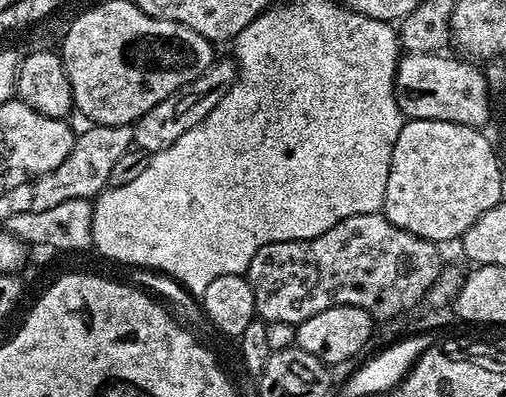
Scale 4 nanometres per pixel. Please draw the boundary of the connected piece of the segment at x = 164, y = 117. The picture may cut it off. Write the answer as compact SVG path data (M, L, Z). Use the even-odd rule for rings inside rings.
M230 59L215 60L214 64L208 67L208 71L204 71L204 75L200 75L189 87L177 89L172 95L168 95L168 99L160 99L160 103L156 103L152 111L144 111L142 118L132 126L134 145L147 155L164 151L164 147L172 147L172 143L176 143L176 139L180 139L184 131L192 131L192 127L196 127L196 123L200 123L200 119L204 119L204 115L208 115L208 111L216 107L216 103L220 103L220 99L226 90L232 87L234 80L235 62ZM198 93L206 93L206 97L201 97Z

